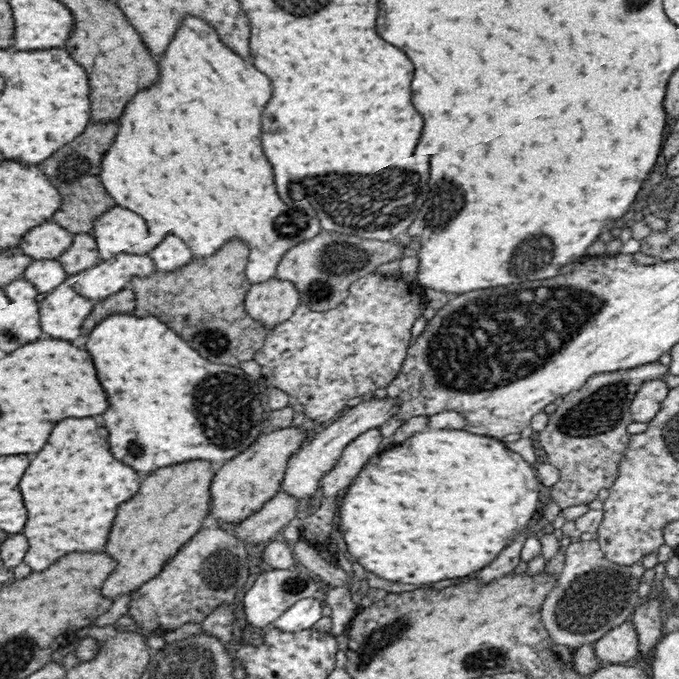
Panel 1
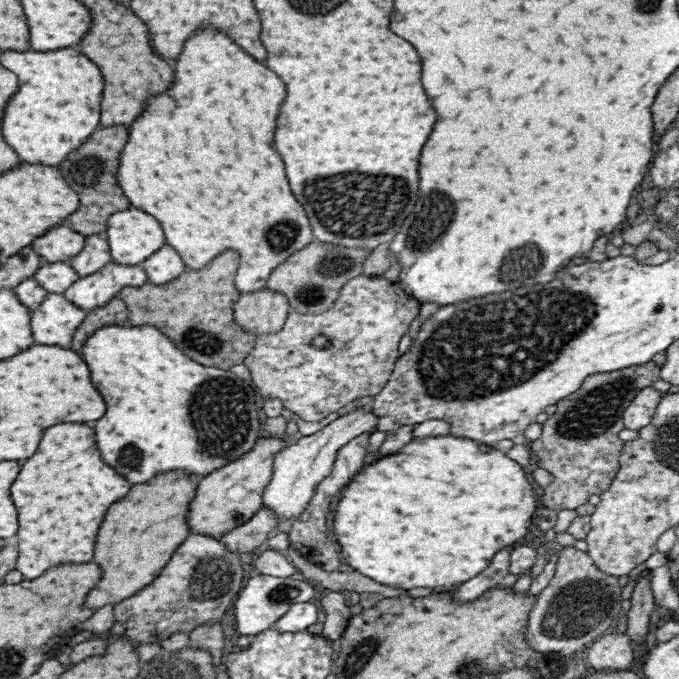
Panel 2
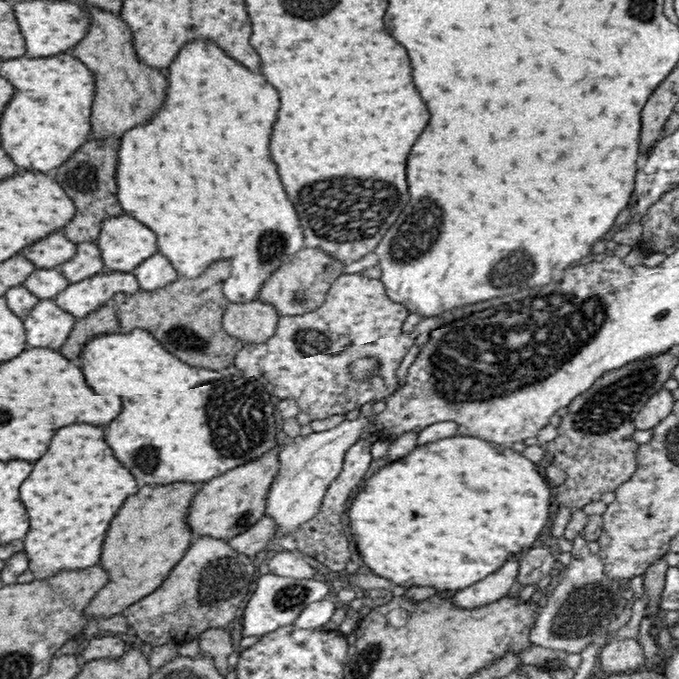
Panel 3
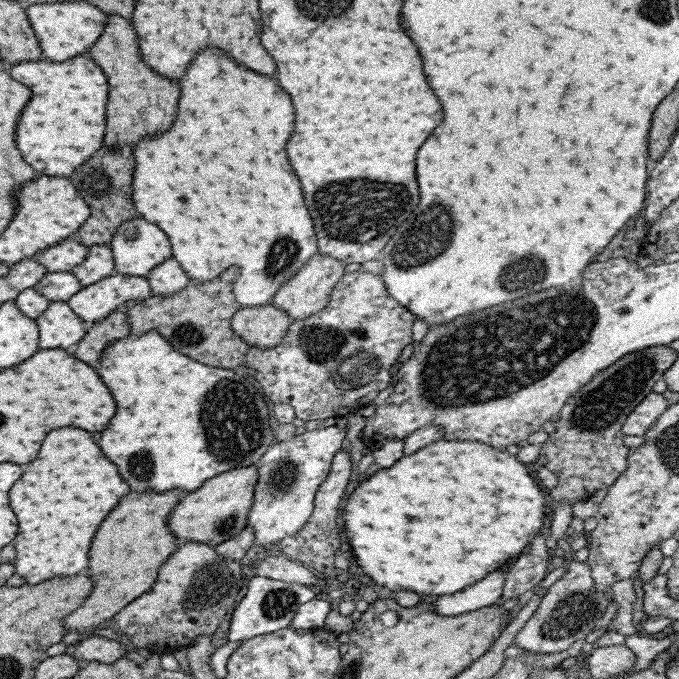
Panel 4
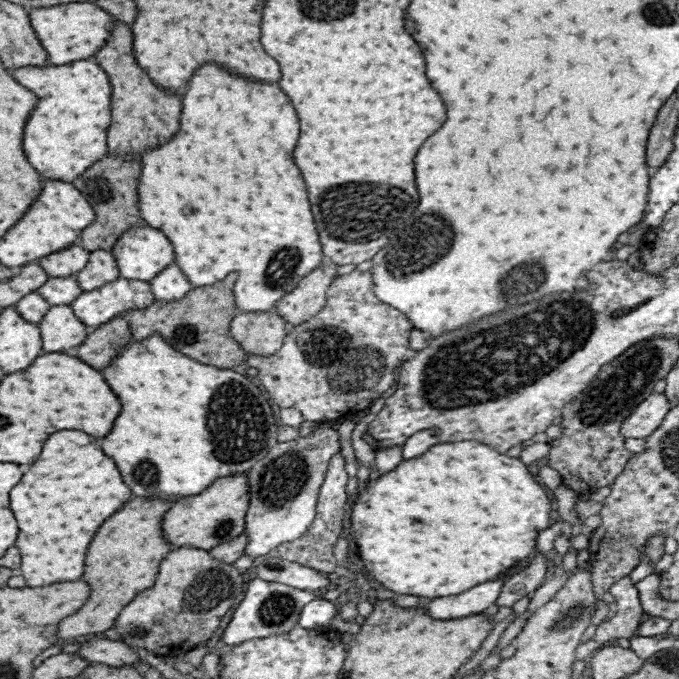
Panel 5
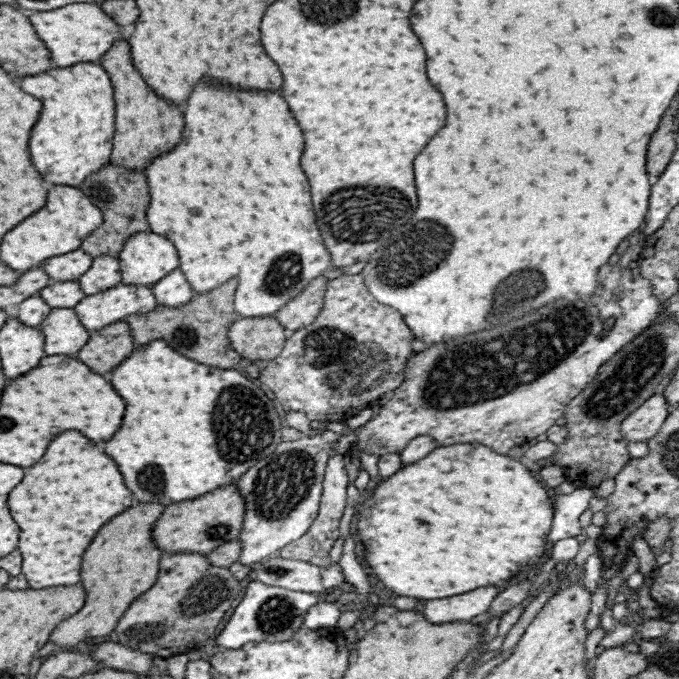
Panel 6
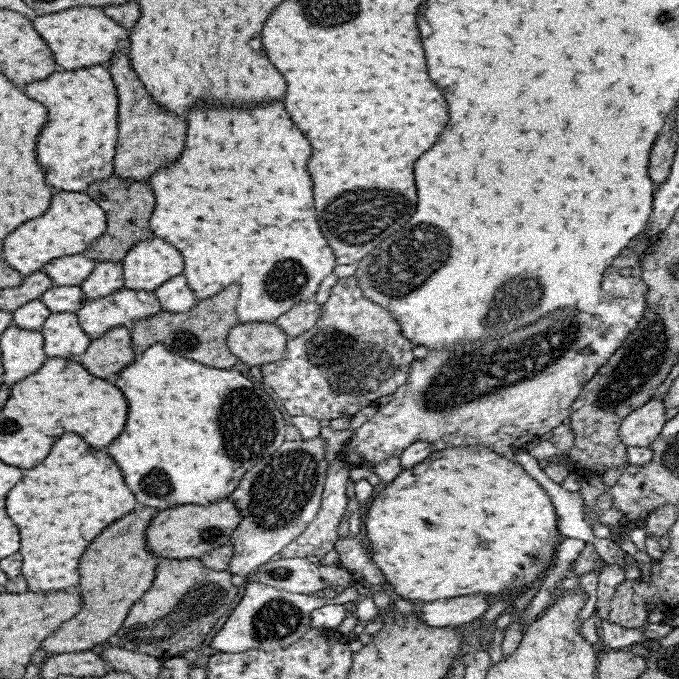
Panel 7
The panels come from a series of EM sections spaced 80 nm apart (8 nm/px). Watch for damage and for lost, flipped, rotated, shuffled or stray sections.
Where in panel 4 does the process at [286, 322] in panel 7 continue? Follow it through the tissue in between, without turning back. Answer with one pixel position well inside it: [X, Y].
[307, 293]

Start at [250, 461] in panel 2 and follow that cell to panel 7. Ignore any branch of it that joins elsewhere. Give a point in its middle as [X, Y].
[184, 532]

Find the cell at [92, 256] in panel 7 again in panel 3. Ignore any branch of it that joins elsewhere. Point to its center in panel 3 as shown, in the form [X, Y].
[89, 179]

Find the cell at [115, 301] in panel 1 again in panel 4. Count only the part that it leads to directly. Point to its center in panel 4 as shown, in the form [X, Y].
[114, 326]

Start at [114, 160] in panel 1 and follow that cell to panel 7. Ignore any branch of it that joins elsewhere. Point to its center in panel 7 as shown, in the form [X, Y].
[238, 206]

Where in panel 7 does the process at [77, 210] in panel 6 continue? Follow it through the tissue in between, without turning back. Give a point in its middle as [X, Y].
[72, 222]

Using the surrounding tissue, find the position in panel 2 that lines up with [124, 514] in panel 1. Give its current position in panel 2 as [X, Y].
[114, 518]

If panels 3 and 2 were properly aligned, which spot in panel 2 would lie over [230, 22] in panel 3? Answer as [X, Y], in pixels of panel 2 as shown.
[240, 20]

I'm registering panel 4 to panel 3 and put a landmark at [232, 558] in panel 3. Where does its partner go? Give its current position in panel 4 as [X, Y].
[222, 560]

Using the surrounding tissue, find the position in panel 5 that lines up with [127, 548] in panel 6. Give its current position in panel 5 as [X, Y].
[127, 548]

